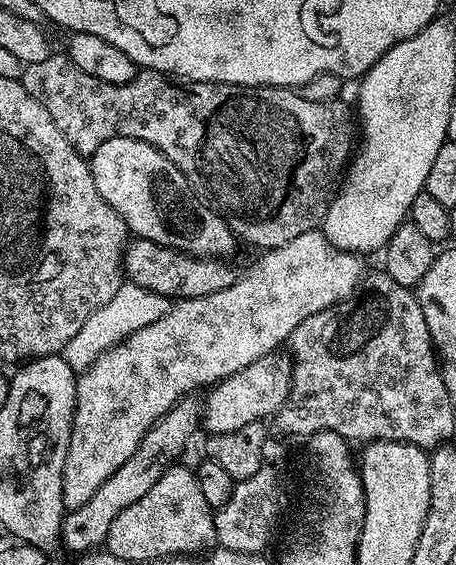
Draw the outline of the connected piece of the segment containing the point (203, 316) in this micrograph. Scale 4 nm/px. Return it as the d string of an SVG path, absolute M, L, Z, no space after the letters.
M322 229L301 232L301 236L289 240L289 244L281 244L272 250L263 250L260 255L260 258L255 262L255 267L244 278L243 275L236 277L235 282L229 284L229 288L221 288L221 292L213 292L209 296L197 296L196 298L185 298L176 301L168 309L167 314L161 316L161 320L153 320L153 324L143 326L137 332L133 332L124 342L118 342L112 350L106 350L88 370L82 371L78 375L75 384L73 428L71 429L71 439L69 440L67 459L63 469L63 505L68 511L81 508L81 504L89 501L93 494L121 468L121 464L125 464L125 460L129 460L129 456L133 456L133 452L137 452L141 440L149 432L152 424L157 422L161 416L168 414L179 403L181 398L194 395L199 392L195 390L201 389L202 386L207 388L223 378L233 376L233 372L241 372L241 368L249 368L249 364L253 364L253 360L261 360L261 356L276 353L282 347L279 345L282 342L284 345L290 339L293 328L297 328L297 324L301 324L301 320L309 320L309 316L313 316L337 302L343 302L346 298L350 298L365 277L365 269L363 270L364 259L360 255L350 254L348 250L337 248L324 236Z

